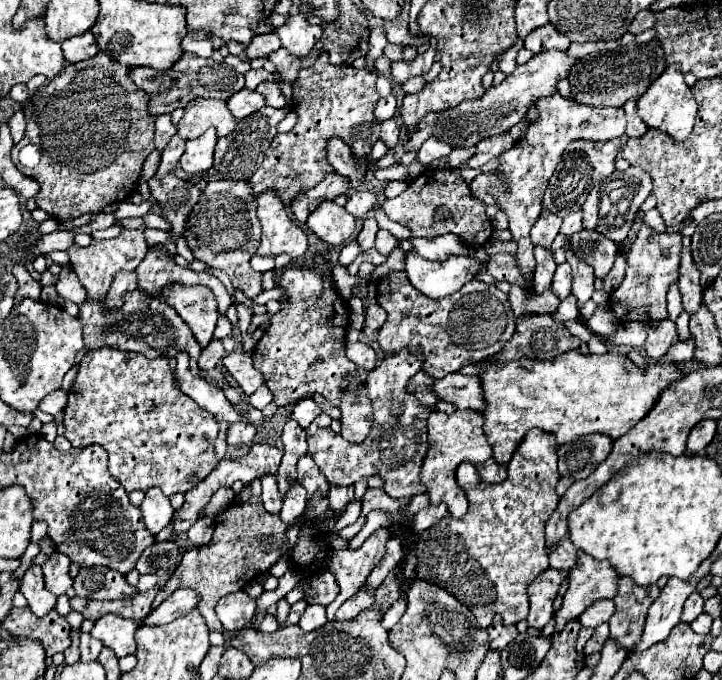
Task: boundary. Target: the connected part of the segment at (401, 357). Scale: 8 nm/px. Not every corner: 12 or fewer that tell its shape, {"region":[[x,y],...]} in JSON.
{"region":[[423,355],[367,373],[373,425],[359,445],[329,427],[307,453],[331,485],[379,475],[395,497],[427,493],[433,409],[407,391]]}

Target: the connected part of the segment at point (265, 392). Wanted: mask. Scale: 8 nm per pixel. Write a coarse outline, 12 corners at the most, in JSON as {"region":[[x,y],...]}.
{"region":[[261,385],[249,403],[263,409],[273,401],[273,393],[267,385]]}

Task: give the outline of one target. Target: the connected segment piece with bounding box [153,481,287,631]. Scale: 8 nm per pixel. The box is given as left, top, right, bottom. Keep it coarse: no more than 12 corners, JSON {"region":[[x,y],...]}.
{"region":[[251,497],[217,515],[209,545],[189,549],[153,609],[199,593],[209,631],[221,597],[287,553],[287,527]]}

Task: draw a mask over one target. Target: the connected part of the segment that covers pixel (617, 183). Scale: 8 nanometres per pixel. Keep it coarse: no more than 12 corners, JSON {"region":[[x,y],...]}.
{"region":[[611,173],[583,203],[583,227],[621,243],[651,175]]}

